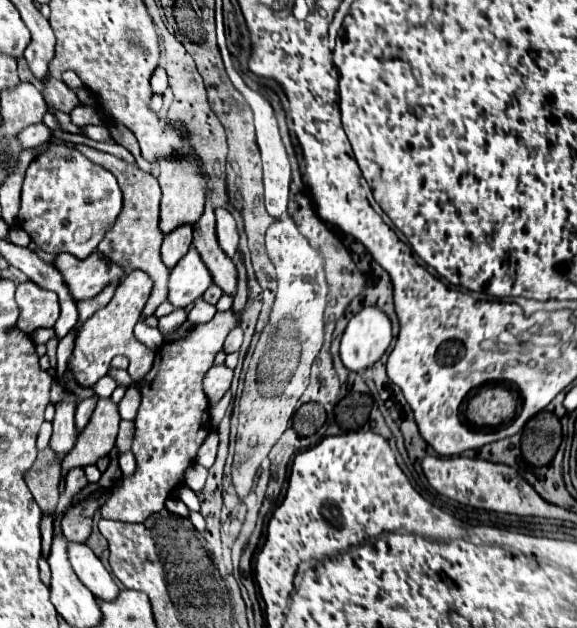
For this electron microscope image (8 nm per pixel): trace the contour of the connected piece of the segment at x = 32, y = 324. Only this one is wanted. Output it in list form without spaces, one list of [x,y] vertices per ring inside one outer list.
[[[32,281],[18,285],[16,303],[20,307],[18,327],[24,333],[32,333],[38,327],[54,327],[60,317],[60,303],[54,291],[42,289]]]

